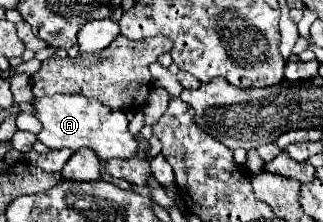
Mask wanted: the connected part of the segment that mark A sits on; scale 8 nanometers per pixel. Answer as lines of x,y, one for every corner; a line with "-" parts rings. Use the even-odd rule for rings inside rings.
52,95
34,99
36,117
42,123
42,131
38,139
50,149
72,149
78,151
82,147
92,149
100,161
110,159
130,159
138,151
136,139
126,129
126,115
124,111
110,109
100,101
86,99
82,95

